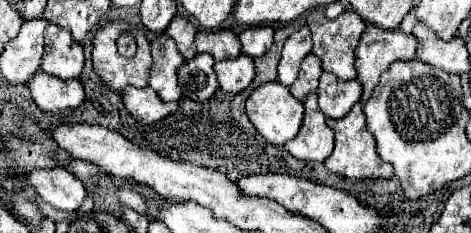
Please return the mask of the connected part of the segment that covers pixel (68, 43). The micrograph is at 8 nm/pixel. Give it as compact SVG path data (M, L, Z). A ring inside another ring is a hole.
M49 24L45 28L45 50L41 56L41 70L63 80L77 78L83 70L83 48L75 44L67 28Z

